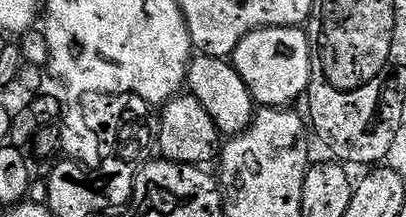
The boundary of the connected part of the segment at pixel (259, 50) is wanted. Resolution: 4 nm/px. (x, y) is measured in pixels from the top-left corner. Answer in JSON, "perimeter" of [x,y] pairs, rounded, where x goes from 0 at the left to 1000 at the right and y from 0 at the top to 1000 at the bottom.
{"perimeter":[[[692,115],[618,147],[628,175],[608,175],[608,194],[594,184],[599,230],[574,235],[574,290],[591,369],[608,392],[608,419],[640,493],[714,493],[714,470],[754,438],[768,382],[771,235],[754,134]]]}

